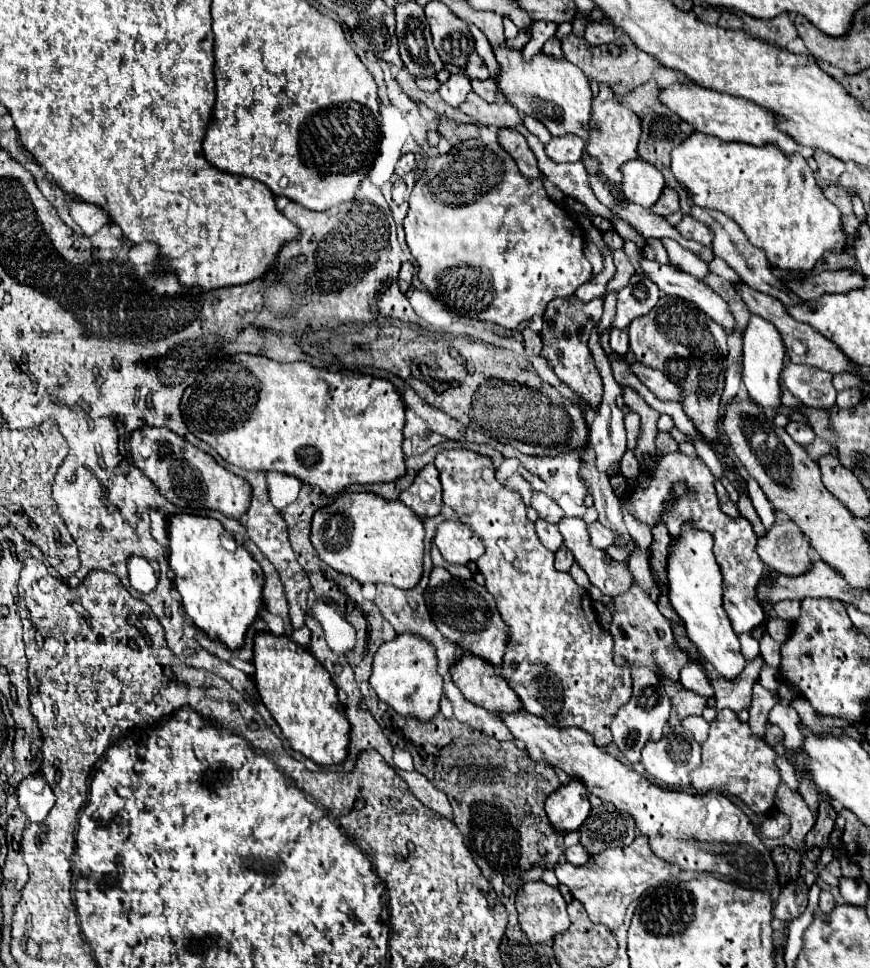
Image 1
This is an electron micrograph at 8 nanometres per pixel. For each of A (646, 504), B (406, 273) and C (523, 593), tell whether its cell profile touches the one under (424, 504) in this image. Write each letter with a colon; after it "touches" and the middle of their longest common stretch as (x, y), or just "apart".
A: apart
B: apart
C: touches (439, 481)

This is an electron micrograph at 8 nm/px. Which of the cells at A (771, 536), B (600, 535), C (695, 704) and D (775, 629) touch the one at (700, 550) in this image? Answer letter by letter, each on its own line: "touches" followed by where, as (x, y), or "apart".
A: apart
B: apart
C: apart
D: apart

